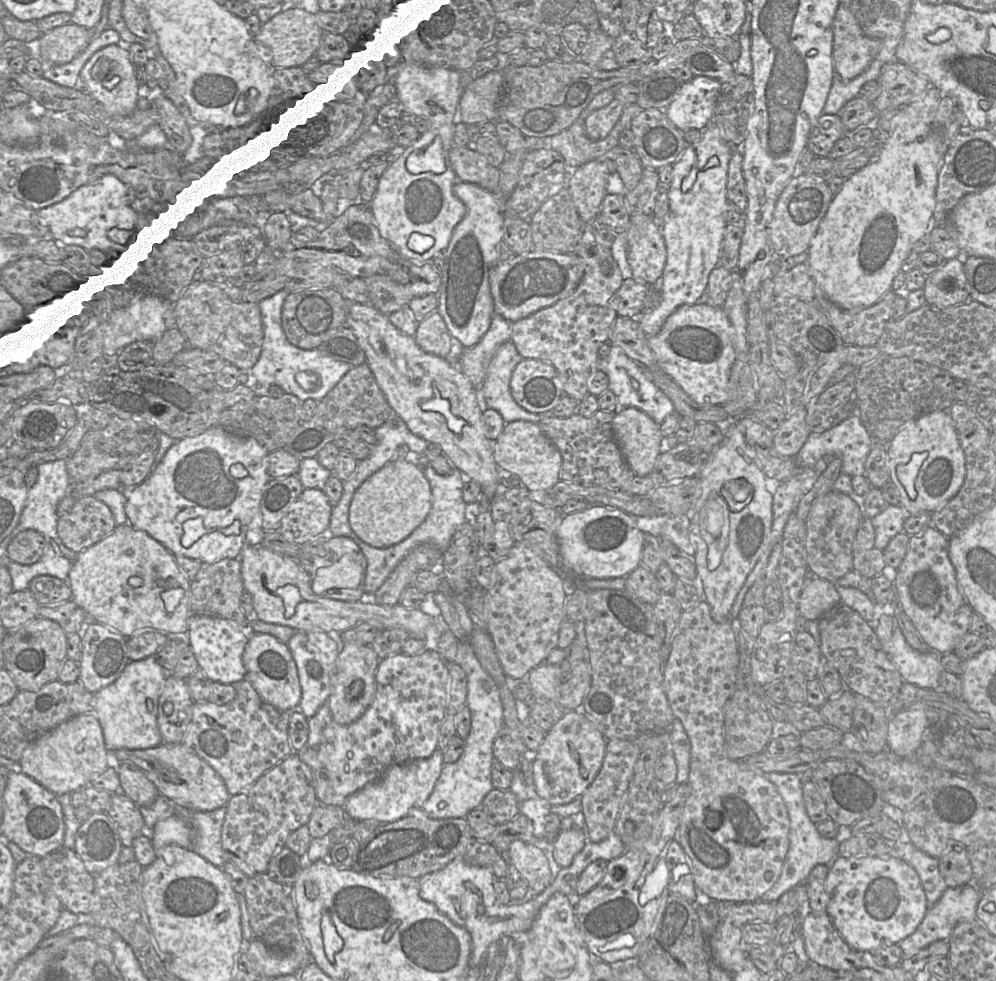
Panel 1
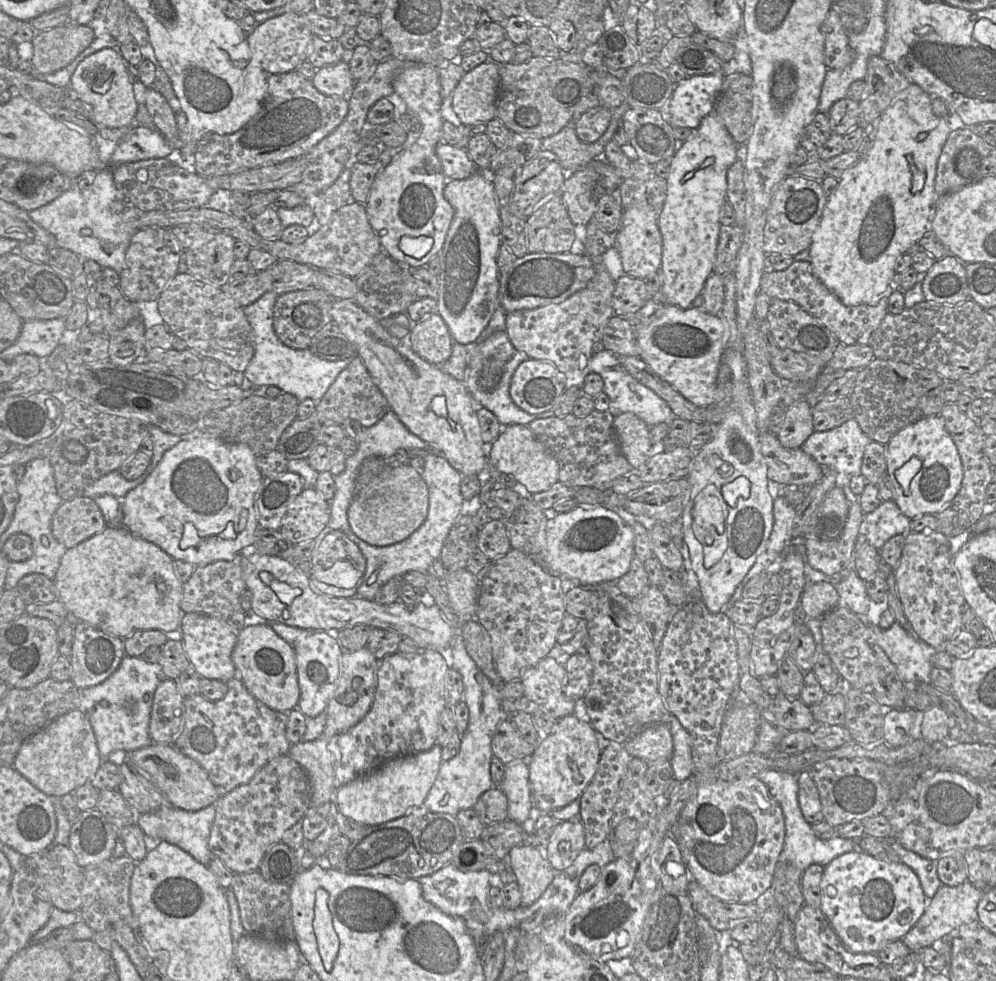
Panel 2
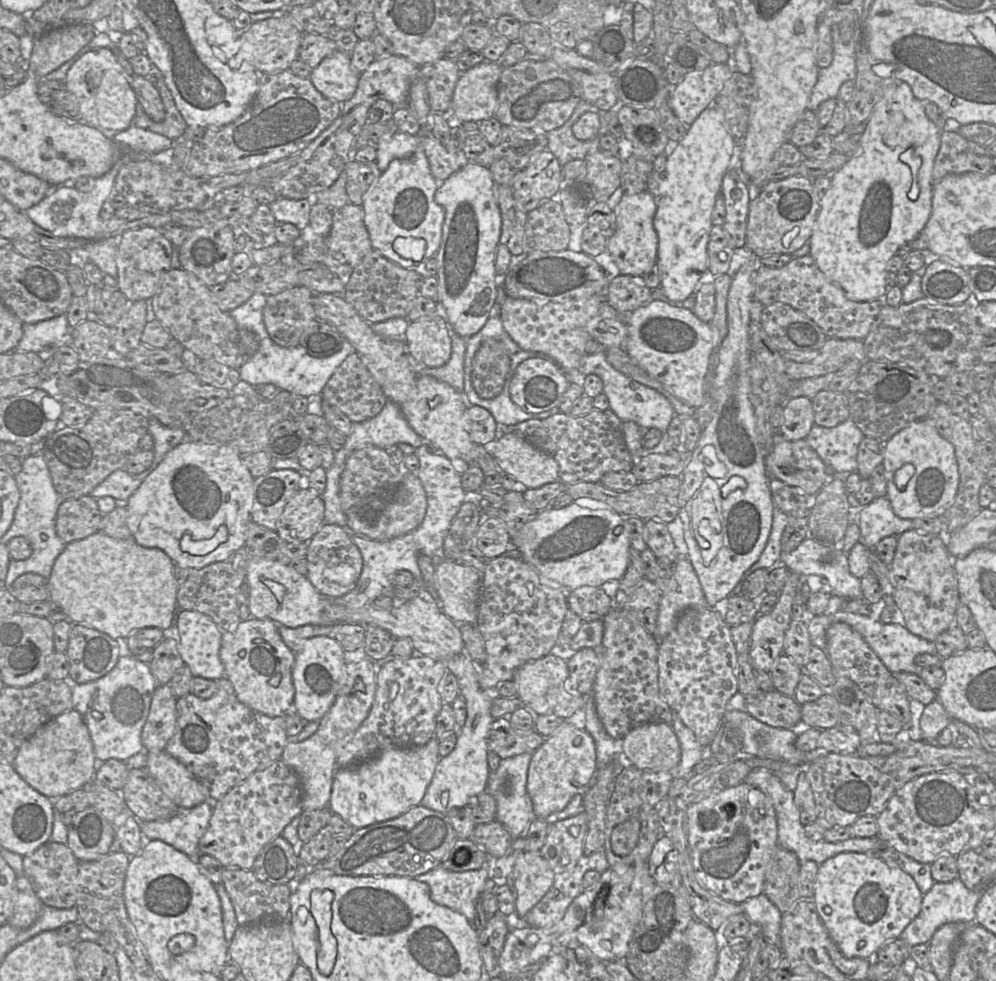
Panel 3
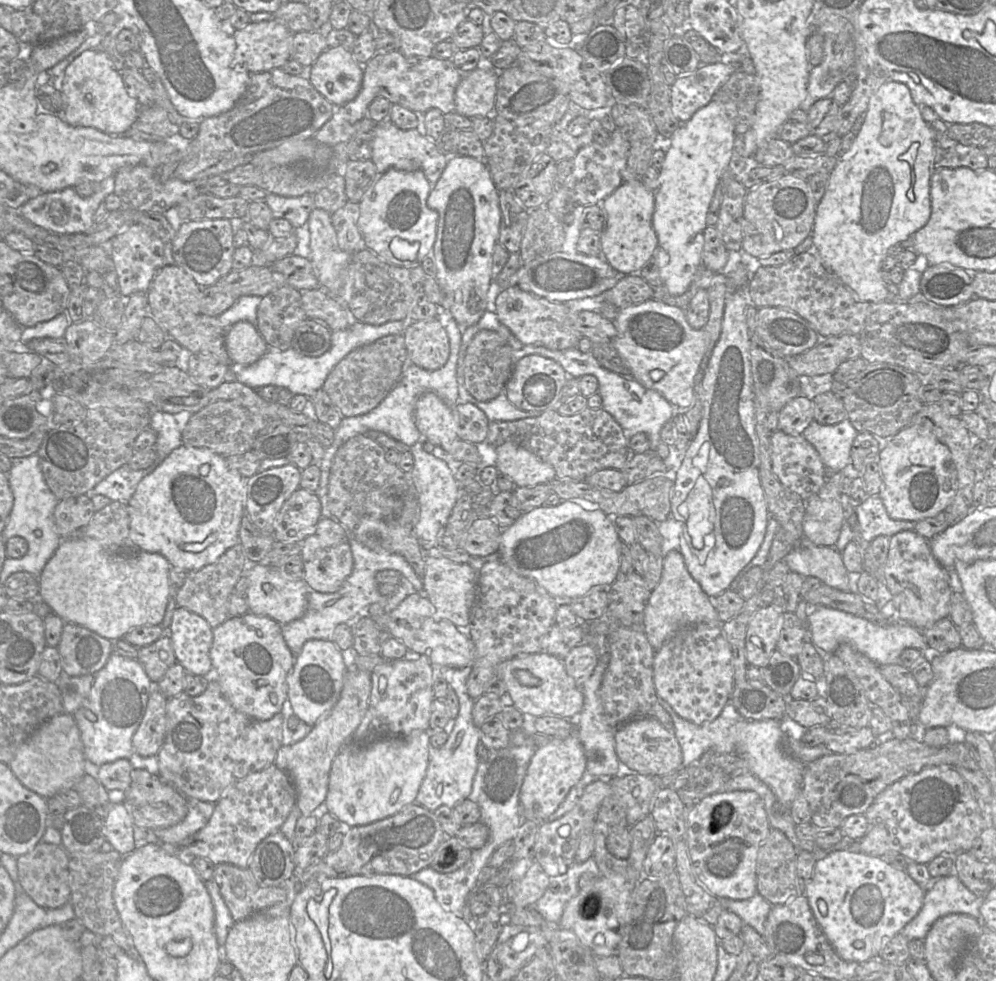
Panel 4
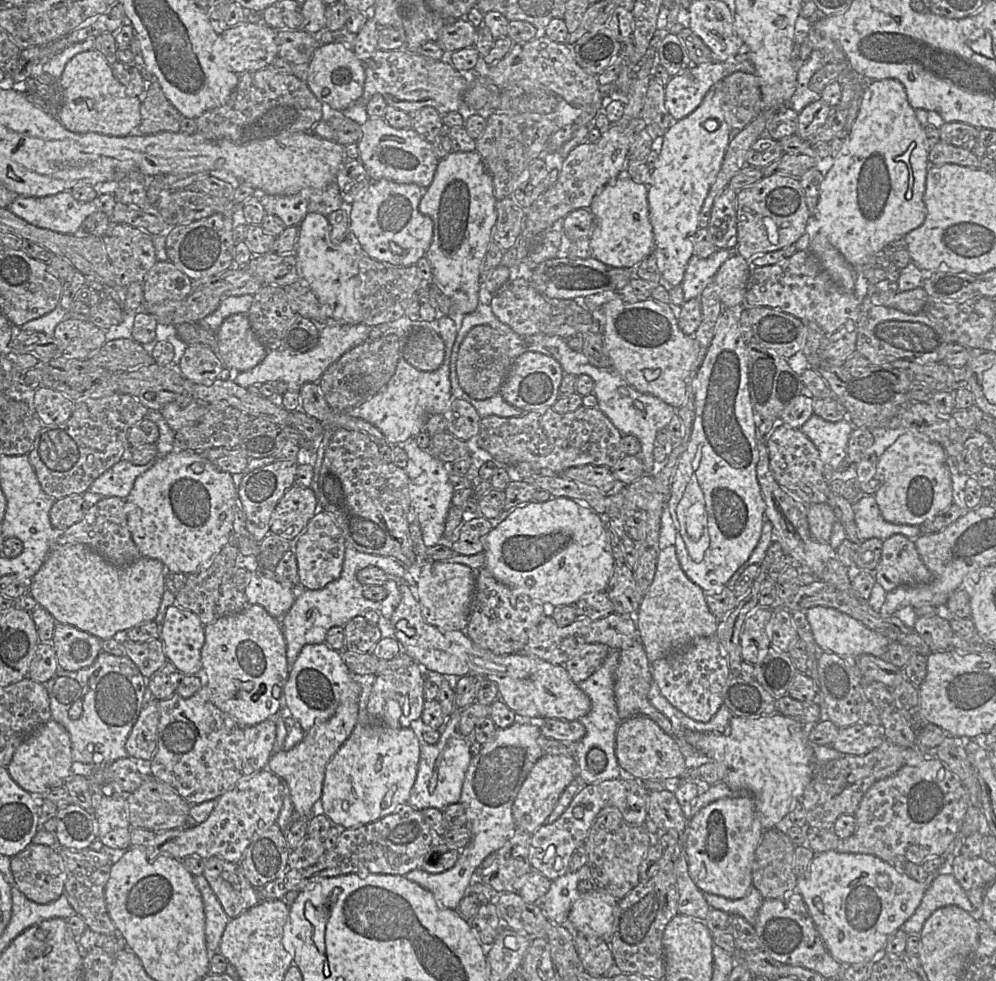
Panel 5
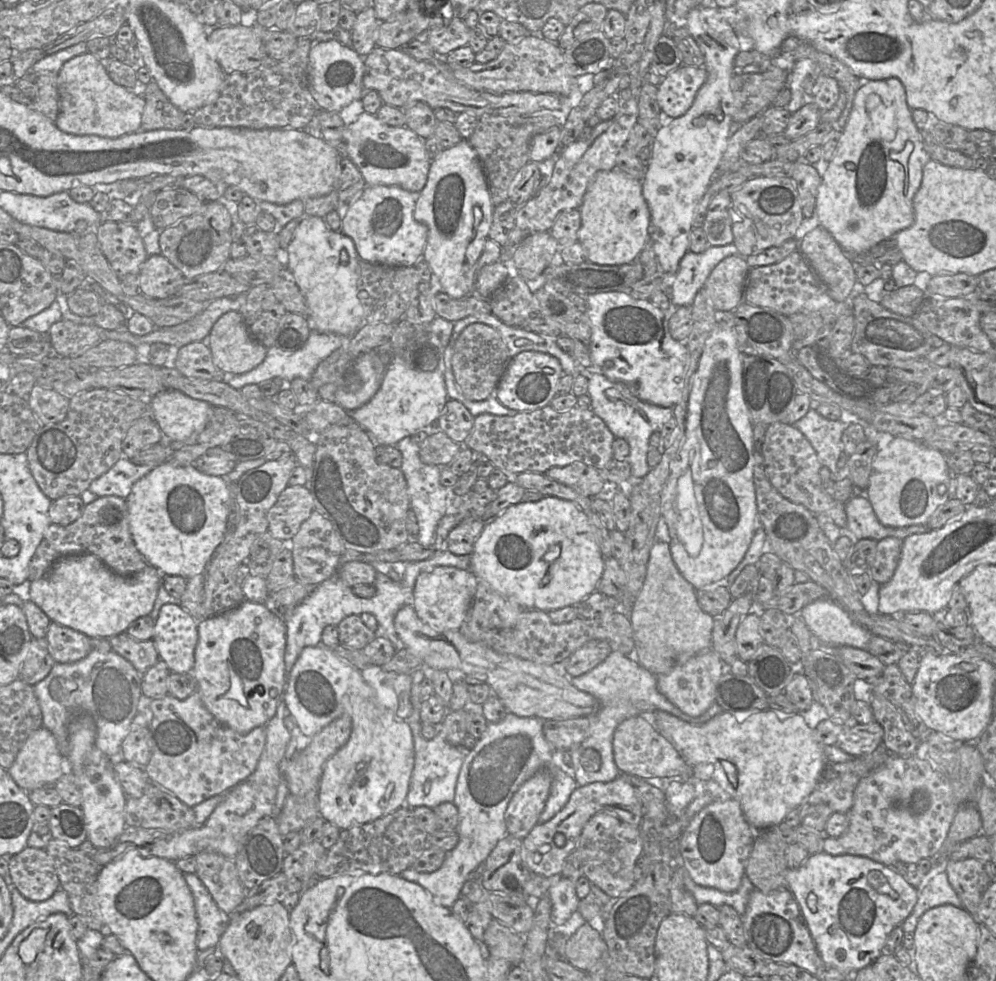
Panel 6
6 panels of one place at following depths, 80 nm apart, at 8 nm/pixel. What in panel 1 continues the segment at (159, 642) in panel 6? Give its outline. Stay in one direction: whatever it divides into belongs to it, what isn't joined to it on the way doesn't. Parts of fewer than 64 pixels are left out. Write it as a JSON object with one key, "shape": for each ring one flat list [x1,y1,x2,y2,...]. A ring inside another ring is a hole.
{"shape":[[191,614,188,619,188,644,200,669,213,682,233,684,245,678,242,657,249,637,233,621,221,617]]}

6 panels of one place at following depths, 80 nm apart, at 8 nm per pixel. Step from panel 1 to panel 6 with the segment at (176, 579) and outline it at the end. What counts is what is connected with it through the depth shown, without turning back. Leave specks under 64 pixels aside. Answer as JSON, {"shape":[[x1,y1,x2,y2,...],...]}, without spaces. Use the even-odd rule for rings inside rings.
{"shape":[[90,553,71,554,55,561,42,578,30,582,30,600,51,622,71,628,89,638,111,638,126,632,133,621,151,613,161,584,162,574,149,564,138,573,120,576]]}

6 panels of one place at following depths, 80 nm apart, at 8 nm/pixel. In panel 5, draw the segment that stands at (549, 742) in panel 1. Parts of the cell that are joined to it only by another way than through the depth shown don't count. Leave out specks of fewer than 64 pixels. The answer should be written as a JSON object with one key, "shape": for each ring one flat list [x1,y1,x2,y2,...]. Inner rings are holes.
{"shape":[[544,754,527,774,512,805,516,828,533,834,545,823,564,789,577,777,578,767,572,755]]}

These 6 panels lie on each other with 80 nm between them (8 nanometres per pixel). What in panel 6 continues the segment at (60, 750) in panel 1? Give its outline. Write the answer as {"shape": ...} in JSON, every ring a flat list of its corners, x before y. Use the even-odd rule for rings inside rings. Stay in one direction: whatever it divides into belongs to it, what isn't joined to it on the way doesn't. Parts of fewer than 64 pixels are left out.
{"shape":[[41,726,25,740,13,764,6,770,20,788,30,792,43,786,54,786,66,771,66,758,61,754,54,735]]}

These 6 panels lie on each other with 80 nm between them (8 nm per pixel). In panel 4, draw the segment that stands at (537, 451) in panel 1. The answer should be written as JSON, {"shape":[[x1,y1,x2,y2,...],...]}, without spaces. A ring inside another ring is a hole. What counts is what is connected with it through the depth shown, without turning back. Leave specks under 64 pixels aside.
{"shape":[[507,442,496,448,496,468,518,487,548,484,556,478,554,468,524,448]]}

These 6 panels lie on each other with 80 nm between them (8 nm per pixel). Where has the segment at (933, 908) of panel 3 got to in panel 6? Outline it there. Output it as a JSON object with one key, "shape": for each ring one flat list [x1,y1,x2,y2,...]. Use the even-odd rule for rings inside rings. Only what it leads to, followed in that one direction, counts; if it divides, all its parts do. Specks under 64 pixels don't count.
{"shape":[[946,871,934,876,923,888,917,889,917,903,902,923,904,933,913,933,920,917,931,908,943,904,962,906,959,897,948,881]]}

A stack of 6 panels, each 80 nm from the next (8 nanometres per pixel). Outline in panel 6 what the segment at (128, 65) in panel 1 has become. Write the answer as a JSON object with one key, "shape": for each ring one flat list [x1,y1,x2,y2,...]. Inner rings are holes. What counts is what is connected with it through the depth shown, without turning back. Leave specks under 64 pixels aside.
{"shape":[[86,51,66,61,57,73,57,84,60,104,55,125,62,132,118,138,140,130,143,96,116,84,94,54]]}

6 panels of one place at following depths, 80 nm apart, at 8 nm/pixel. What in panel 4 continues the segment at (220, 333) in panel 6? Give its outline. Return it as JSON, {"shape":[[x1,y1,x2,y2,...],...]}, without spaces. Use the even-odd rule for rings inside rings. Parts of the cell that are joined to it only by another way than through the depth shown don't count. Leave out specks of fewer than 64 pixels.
{"shape":[[239,321,226,331,228,355,234,364,249,366,257,362,268,346,257,328,247,321]]}

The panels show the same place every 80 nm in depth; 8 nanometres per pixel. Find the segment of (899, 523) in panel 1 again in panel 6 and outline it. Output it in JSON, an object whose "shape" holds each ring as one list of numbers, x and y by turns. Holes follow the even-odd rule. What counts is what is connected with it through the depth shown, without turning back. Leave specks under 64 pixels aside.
{"shape":[[865,493,851,496,845,503,847,515,846,532,853,539,874,539,879,541,886,537,896,537,901,540,913,534,928,532,927,525,912,525,905,527,890,527,883,525,877,518,873,507]]}

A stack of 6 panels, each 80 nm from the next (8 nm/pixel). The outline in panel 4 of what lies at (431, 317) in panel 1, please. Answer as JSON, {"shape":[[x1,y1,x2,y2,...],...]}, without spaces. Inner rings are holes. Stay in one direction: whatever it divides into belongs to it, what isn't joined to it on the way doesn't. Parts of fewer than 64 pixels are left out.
{"shape":[[438,319,411,323,404,329,407,360,424,370,442,368,450,355,449,338]]}

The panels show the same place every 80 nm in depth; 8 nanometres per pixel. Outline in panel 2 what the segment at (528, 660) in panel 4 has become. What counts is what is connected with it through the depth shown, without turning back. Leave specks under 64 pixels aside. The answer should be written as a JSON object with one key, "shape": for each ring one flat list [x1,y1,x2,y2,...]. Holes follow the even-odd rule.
{"shape":[[546,656,535,666,525,669,519,681,526,698,559,720,572,715,575,706,575,701,563,693,565,676,565,667]]}

